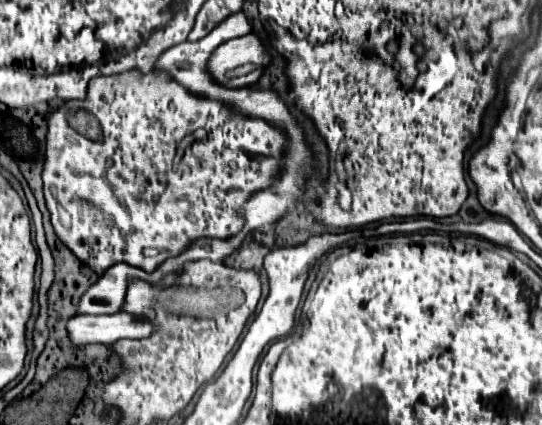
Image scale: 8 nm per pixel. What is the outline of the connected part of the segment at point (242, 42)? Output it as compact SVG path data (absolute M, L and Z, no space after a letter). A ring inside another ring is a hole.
M248 33L244 37L222 43L210 57L208 71L218 83L226 87L248 87L262 77L270 61L270 49L264 47L262 39L256 33ZM238 67L240 75L230 77L230 71Z

